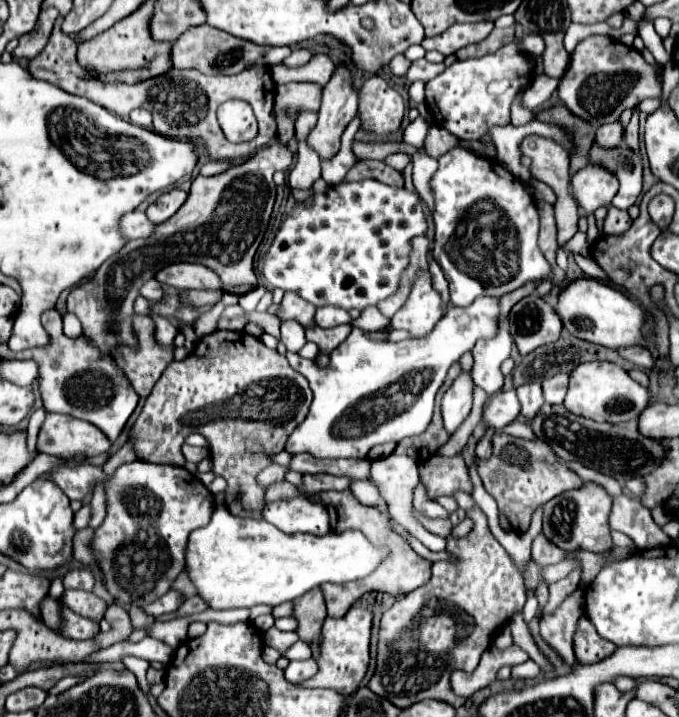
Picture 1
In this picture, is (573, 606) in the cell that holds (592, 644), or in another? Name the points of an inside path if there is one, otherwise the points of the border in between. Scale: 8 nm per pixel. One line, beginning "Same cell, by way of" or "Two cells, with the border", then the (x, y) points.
Two cells, with the border (576, 662), (573, 648), (573, 638), (578, 626), (579, 618), (583, 614)

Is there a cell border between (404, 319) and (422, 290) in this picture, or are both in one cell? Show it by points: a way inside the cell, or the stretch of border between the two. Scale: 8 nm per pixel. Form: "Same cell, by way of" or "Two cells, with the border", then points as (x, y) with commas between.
Same cell, by way of (415, 297)

